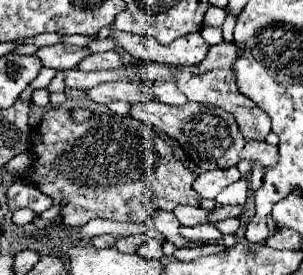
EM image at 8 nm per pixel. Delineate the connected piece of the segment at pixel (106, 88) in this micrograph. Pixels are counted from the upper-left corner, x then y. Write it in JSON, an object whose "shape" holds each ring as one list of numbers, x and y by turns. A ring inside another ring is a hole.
{"shape":[[113,81,113,83,99,83,85,91,87,97,95,103,109,105,111,101,127,101,127,103,139,103,143,101,143,89,137,83,129,81]]}

